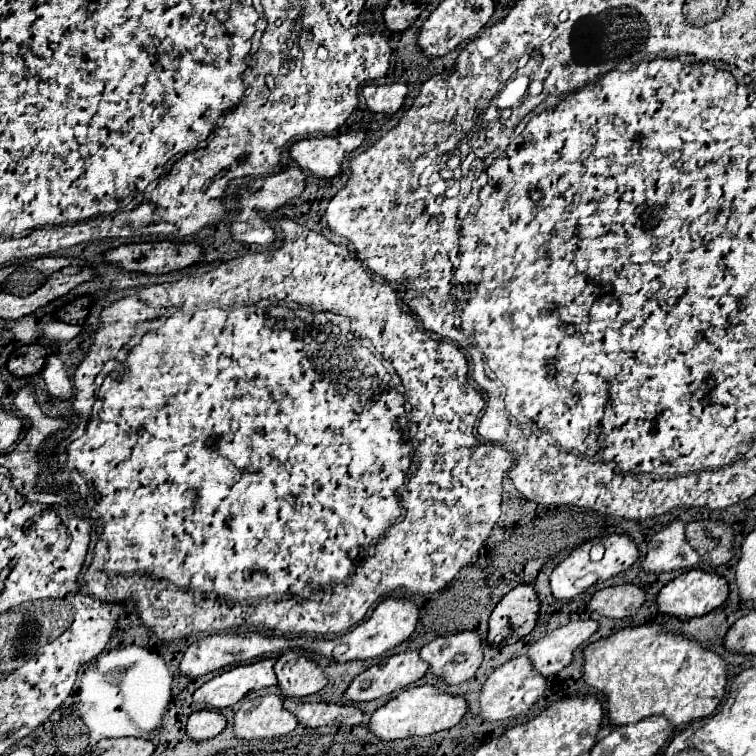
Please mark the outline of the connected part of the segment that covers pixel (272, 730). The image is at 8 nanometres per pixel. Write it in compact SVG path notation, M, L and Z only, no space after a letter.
M266 694L258 700L246 700L234 716L234 732L244 740L252 738L276 738L292 732L298 726L284 706L284 698L278 694Z

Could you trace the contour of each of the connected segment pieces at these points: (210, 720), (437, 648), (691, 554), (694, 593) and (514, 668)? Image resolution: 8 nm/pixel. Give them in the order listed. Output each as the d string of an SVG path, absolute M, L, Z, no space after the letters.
M202 710L202 712L194 712L188 718L186 732L194 740L208 740L208 738L218 736L226 728L226 724L228 724L226 716L222 716L220 712Z
M464 630L436 638L420 650L420 656L446 684L460 684L470 680L482 664L482 636L476 630Z
M674 520L668 528L654 534L648 544L648 554L642 560L646 572L670 572L680 568L696 568L700 564L698 552L686 540L686 524Z
M690 570L664 586L656 604L662 612L686 622L720 608L728 594L730 588L724 576L706 570Z
M518 656L496 668L490 678L486 680L482 692L480 692L480 708L482 708L482 718L496 722L496 720L506 720L512 716L522 714L528 710L532 704L536 704L546 690L546 678L536 672L532 660L528 656Z

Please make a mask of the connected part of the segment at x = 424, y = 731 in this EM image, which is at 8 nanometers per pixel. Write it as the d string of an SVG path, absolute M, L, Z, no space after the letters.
M424 684L424 686L416 686L400 692L388 704L378 708L370 718L370 730L382 740L428 736L456 726L466 712L468 712L468 702L464 700L464 696L454 696L432 684Z

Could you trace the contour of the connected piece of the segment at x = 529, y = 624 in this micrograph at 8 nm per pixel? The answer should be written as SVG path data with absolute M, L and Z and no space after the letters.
M516 586L498 602L490 616L488 642L492 646L516 644L520 638L534 630L538 612L540 600L534 586Z

